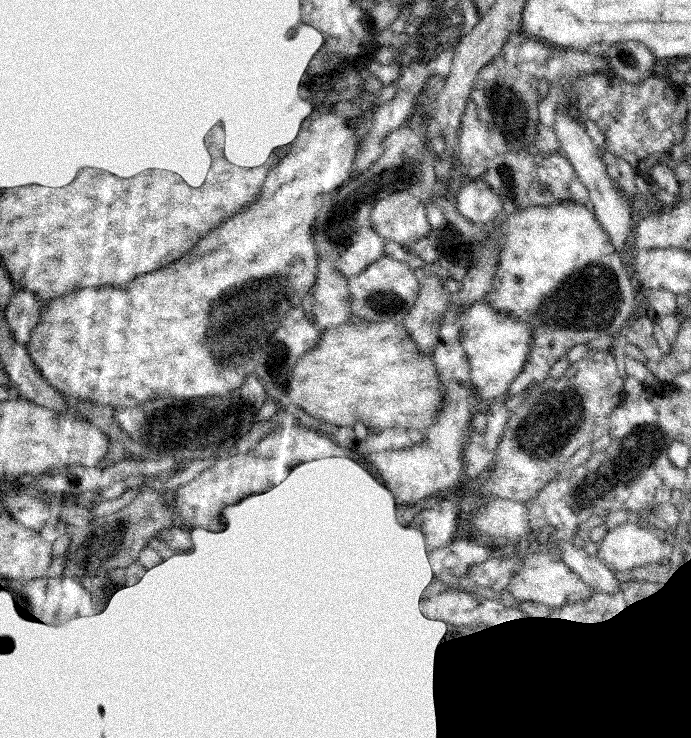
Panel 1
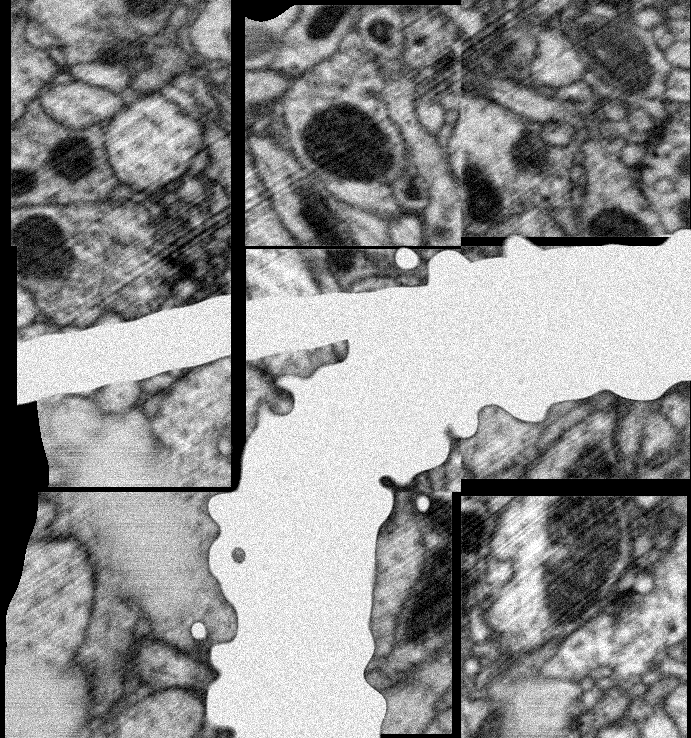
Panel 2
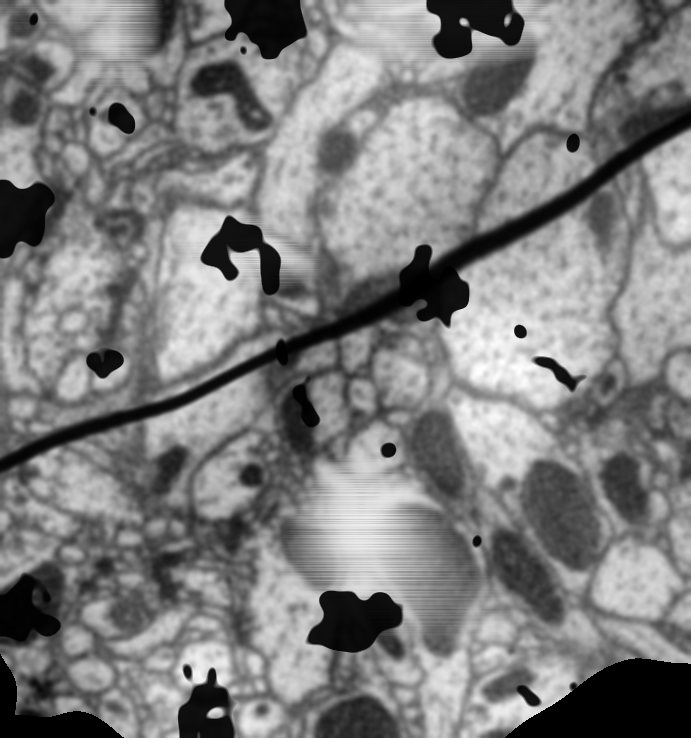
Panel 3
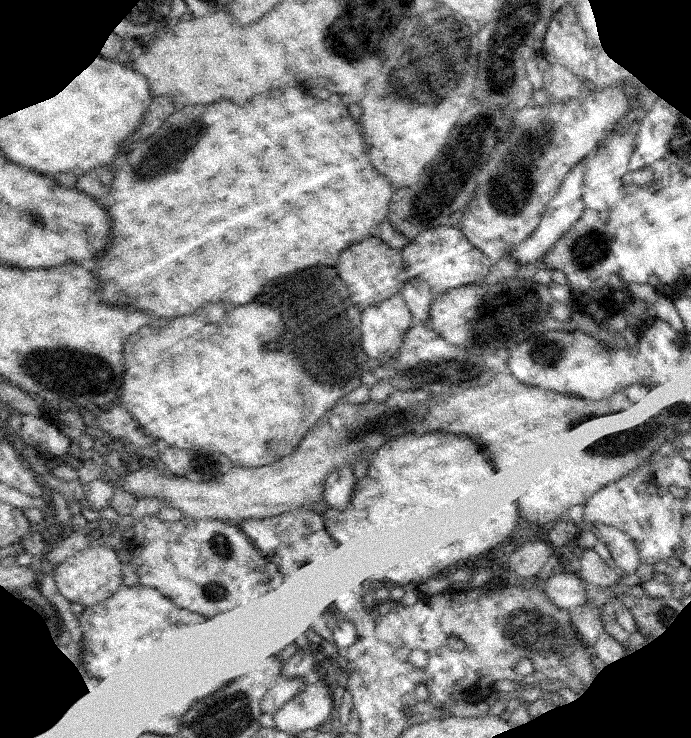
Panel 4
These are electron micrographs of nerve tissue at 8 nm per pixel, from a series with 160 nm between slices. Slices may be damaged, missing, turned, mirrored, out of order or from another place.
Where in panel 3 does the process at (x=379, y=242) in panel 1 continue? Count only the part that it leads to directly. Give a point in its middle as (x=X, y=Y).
(x=356, y=341)

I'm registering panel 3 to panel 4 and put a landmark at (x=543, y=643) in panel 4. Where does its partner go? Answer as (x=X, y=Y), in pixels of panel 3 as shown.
(x=36, y=359)

